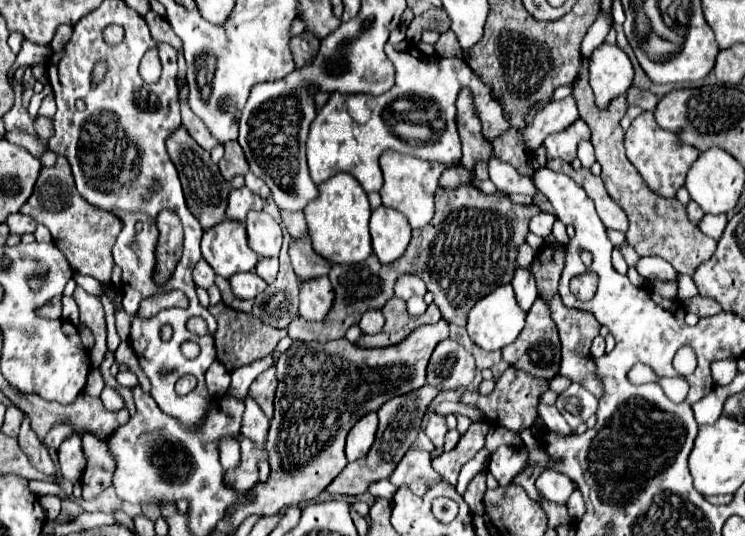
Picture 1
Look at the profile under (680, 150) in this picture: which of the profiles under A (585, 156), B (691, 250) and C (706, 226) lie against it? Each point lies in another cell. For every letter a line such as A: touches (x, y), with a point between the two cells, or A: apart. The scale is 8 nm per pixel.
A: apart
B: touches (640, 173)
C: apart

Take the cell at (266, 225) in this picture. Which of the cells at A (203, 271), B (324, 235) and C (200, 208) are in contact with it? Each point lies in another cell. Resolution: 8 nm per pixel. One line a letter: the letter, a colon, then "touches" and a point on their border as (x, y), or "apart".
A: apart
B: apart
C: apart

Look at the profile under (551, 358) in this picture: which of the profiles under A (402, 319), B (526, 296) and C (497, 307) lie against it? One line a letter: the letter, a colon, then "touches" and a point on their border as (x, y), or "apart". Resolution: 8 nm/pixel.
A: apart
B: touches (532, 305)
C: touches (519, 334)

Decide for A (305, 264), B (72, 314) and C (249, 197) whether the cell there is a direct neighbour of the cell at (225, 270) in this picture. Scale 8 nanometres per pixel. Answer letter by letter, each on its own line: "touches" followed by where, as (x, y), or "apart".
A: apart
B: apart
C: touches (235, 220)

